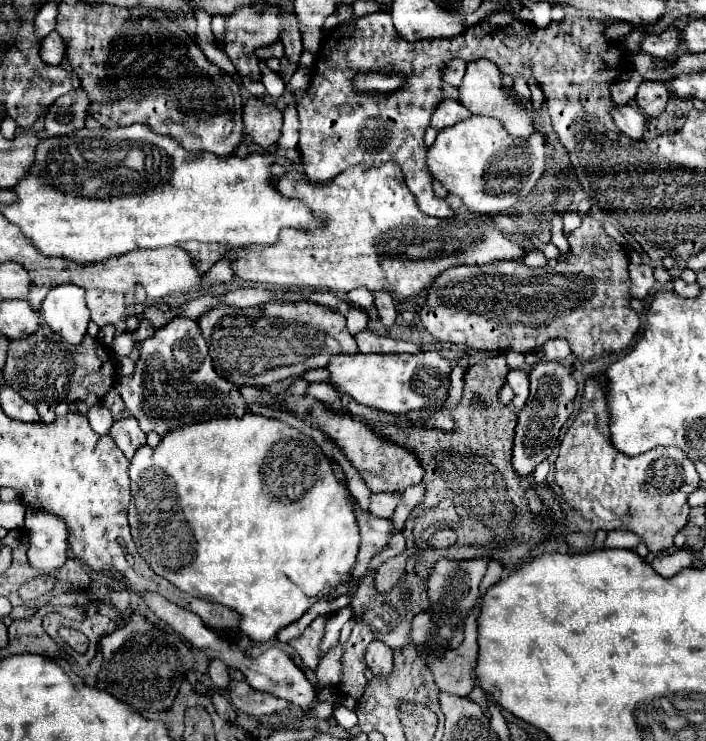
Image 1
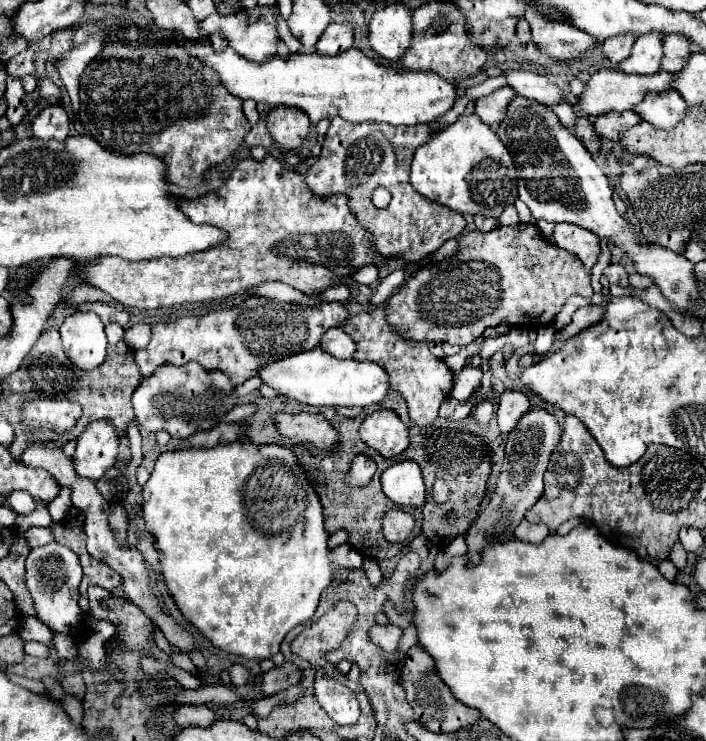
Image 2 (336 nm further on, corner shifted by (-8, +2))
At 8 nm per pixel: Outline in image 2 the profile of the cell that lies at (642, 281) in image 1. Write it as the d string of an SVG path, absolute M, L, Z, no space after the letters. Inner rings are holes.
M618 263L608 265L608 267L604 269L604 277L606 277L610 283L614 283L614 285L628 287L628 273L626 273L626 269L624 269L622 265L618 265Z

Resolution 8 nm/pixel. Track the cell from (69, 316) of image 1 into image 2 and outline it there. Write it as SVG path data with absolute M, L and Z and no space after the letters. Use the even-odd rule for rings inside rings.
M76 311L60 327L62 347L72 361L82 371L92 371L106 359L106 333L104 323L96 313Z

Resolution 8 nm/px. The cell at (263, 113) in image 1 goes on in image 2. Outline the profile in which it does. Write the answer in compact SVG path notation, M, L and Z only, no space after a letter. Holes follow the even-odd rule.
M280 105L268 113L266 127L276 143L294 151L306 139L310 131L310 119L298 107Z

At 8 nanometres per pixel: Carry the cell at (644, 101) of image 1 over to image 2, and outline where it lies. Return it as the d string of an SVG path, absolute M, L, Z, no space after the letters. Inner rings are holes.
M612 111L612 113L596 117L594 127L600 129L600 133L604 137L614 141L614 139L618 139L622 127L634 127L638 121L642 121L642 119L638 115L634 115L634 111Z

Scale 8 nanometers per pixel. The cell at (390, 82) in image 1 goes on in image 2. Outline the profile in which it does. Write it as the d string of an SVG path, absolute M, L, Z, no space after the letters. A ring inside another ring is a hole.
M254 7L254 9L244 9L244 11L240 11L236 15L228 15L228 17L220 17L218 13L212 13L204 21L200 21L198 29L206 37L210 37L214 31L220 31L228 39L228 45L232 49L236 49L240 55L248 55L252 61L264 61L264 59L268 59L268 55L276 53L278 33L276 33L276 11L274 9Z

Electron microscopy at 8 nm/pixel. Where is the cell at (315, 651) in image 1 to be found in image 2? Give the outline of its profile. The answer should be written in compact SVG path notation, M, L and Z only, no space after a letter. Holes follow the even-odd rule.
M284 663L282 667L270 669L262 675L262 695L270 697L280 691L286 691L290 685L300 683L300 673L302 671L292 663Z

